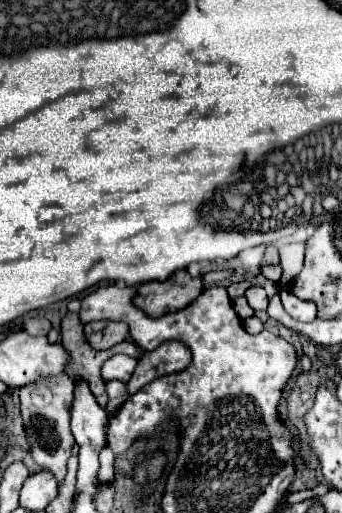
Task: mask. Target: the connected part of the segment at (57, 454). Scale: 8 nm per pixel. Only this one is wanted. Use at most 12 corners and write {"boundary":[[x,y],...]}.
{"boundary":[[65,373],[19,389],[33,459],[57,479],[75,445]]}

